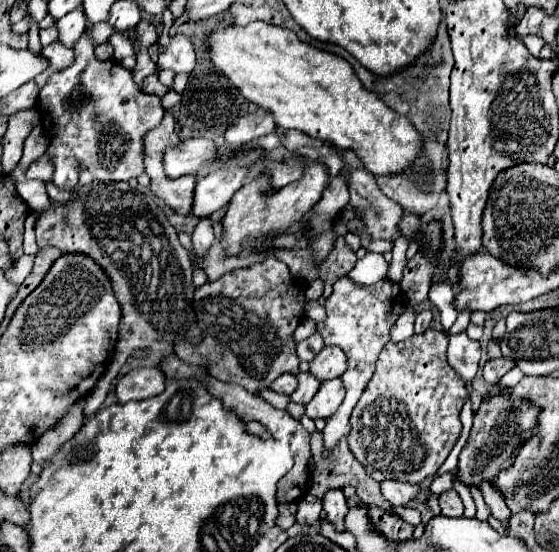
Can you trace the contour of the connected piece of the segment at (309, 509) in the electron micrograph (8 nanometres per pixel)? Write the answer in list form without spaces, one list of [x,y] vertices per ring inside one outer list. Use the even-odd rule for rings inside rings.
[[[312,494],[303,496],[297,503],[296,521],[300,524],[314,525],[320,517],[322,511],[321,499]]]

